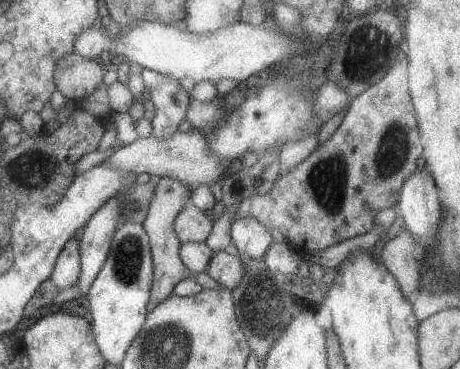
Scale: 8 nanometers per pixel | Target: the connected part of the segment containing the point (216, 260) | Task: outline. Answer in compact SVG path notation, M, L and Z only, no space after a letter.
M231 251L213 252L206 271L221 286L232 289L243 275L242 261Z

